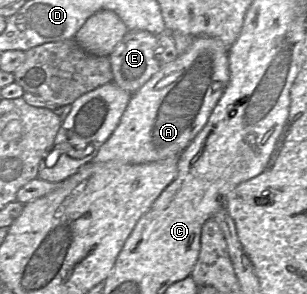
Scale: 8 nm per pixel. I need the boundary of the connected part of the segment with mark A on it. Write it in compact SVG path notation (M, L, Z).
M194 38L183 54L160 66L131 96L119 124L92 161L145 164L180 155L204 127L228 84L228 50L216 38Z

